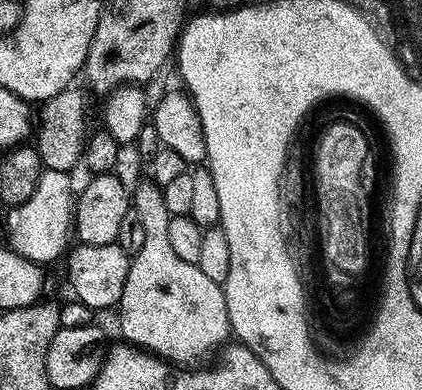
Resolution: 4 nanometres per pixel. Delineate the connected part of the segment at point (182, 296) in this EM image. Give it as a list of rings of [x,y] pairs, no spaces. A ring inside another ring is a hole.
[[[145,181],[138,188],[133,188],[132,191],[132,209],[136,213],[136,217],[140,217],[140,226],[144,228],[144,245],[140,245],[140,249],[131,258],[130,268],[128,269],[128,281],[124,281],[124,293],[120,297],[116,314],[118,314],[118,323],[122,326],[122,335],[127,342],[140,346],[156,355],[163,357],[168,361],[175,361],[174,359],[182,362],[179,364],[190,365],[193,359],[198,359],[201,355],[206,355],[213,349],[214,345],[220,344],[224,339],[231,338],[232,332],[230,330],[230,318],[228,317],[228,309],[226,308],[226,292],[216,281],[208,281],[205,273],[200,273],[197,263],[189,263],[183,261],[180,256],[172,249],[168,238],[168,221],[170,220],[171,213],[168,205],[164,205],[164,193],[161,187],[153,181]]]

